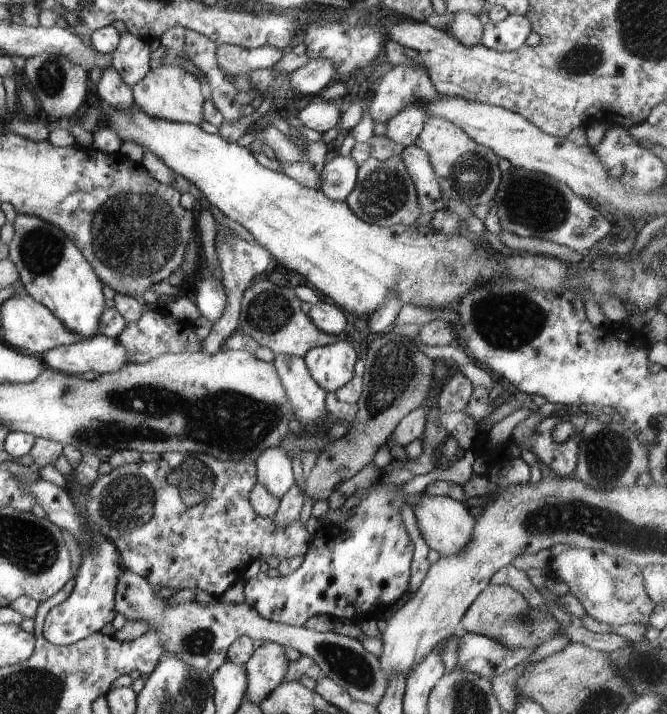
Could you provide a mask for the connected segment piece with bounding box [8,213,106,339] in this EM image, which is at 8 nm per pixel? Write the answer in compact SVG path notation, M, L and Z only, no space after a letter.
M17 213L13 226L15 233L8 245L8 258L16 265L19 280L24 285L26 294L51 310L52 314L55 314L73 333L81 334L85 339L98 334L99 318L106 308L105 296L102 293L103 284L81 250L76 248L70 237L60 227L47 223L37 216Z

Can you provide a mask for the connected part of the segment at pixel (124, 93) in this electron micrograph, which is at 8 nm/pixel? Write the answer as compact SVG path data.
M112 67L101 70L100 79L96 83L96 92L99 98L108 105L124 110L136 109L133 87L128 86L118 71Z

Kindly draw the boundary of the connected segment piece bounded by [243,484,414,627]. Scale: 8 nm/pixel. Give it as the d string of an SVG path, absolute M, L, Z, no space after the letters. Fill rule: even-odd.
M372 486L356 492L350 503L354 510L353 516L340 524L325 522L313 528L313 539L308 546L304 561L300 567L287 576L278 574L276 577L267 577L266 573L258 573L244 584L245 600L249 607L266 620L281 625L302 627L310 617L329 616L330 618L350 618L360 623L369 616L379 617L387 609L396 605L407 592L410 580L410 562L414 545L410 535L402 522L399 507L403 505L405 496L397 496L399 486Z

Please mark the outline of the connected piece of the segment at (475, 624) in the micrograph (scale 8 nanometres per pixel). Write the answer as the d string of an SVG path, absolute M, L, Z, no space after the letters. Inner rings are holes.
M490 583L468 607L461 620L462 632L493 638L511 651L535 649L546 640L560 633L560 623L544 602L541 607L531 608L523 594L508 585Z

